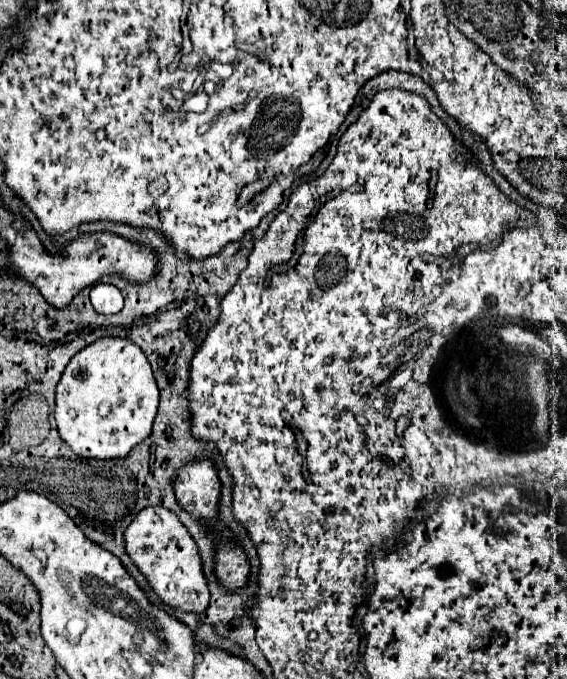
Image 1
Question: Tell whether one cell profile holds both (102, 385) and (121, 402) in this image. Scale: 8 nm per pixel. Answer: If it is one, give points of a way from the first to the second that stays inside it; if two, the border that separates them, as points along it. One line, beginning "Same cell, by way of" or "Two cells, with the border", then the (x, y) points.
Same cell, by way of (110, 395)

